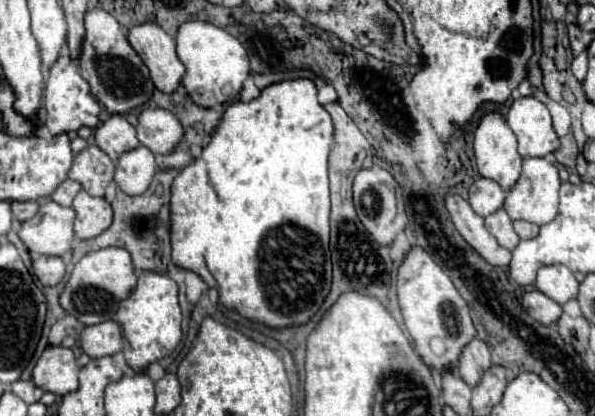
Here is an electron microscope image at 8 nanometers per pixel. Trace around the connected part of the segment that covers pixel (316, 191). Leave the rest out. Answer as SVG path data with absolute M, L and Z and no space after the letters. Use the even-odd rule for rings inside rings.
M308 78L286 80L280 84L272 84L262 90L260 98L252 102L234 102L226 108L216 132L212 134L210 144L202 150L202 156L194 160L190 166L178 172L172 184L170 198L170 220L172 220L172 262L184 270L196 272L206 284L218 288L218 298L226 308L240 312L244 318L252 322L266 324L270 328L294 328L306 324L324 304L324 298L330 292L332 284L332 264L330 264L330 181L326 164L330 160L332 148L332 118L324 110L324 106L316 100L316 86Z

